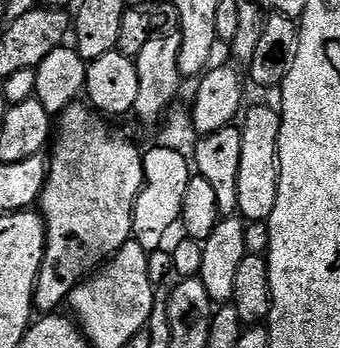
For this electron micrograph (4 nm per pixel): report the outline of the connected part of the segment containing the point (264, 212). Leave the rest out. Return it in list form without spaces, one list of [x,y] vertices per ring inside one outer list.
[[[275,106],[252,107],[242,119],[242,165],[238,165],[238,205],[237,212],[248,223],[266,221],[274,213],[278,201],[278,181],[280,180],[280,158],[278,157],[278,137],[280,136],[280,112]]]

